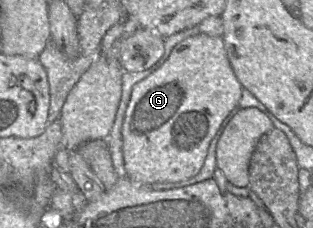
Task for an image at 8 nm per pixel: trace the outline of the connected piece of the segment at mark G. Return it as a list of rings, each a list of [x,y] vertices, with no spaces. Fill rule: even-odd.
[[[199,33],[178,43],[162,66],[132,88],[121,128],[126,176],[134,182],[152,185],[180,182],[197,175],[210,142],[224,119],[238,106],[242,89],[227,57],[222,37]]]

